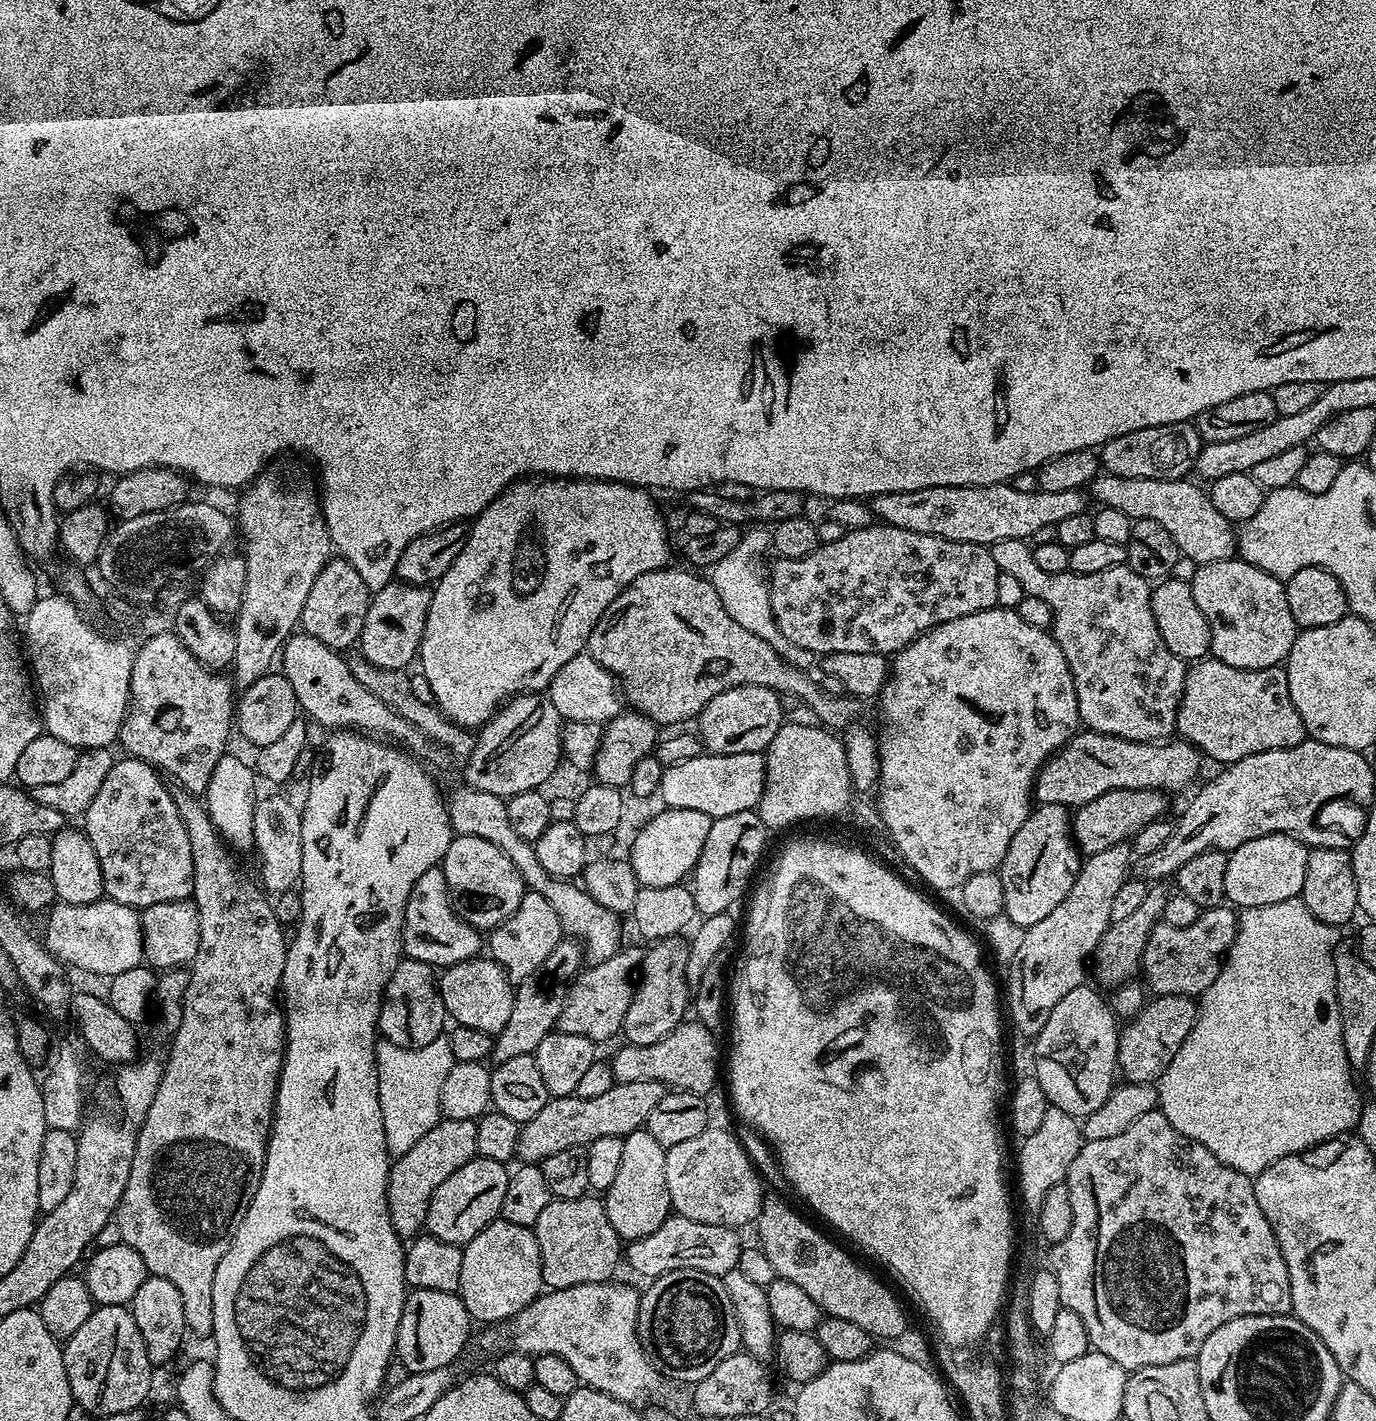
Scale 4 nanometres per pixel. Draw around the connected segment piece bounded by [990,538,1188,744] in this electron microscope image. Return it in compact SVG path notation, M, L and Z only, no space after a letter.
M1018 538L994 542L990 545L990 551L1000 571L1011 574L1020 583L1024 593L1042 598L1050 605L1050 631L1058 646L1062 646L1062 654L1074 678L1081 725L1093 732L1126 738L1130 742L1155 744L1167 741L1176 732L1178 706L1184 693L1188 668L1185 661L1166 650L1166 642L1162 642L1162 634L1158 634L1150 580L1135 573L1127 563L1115 564L1094 574L1078 574L1071 570L1062 574L1046 574L1046 570L1034 563L1029 541Z

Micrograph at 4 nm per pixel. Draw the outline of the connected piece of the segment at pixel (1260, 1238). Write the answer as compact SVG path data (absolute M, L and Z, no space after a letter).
M1155 1110L1143 1114L1127 1126L1126 1130L1122 1130L1122 1134L1112 1138L1085 1142L1078 1150L1078 1158L1070 1162L1066 1183L1070 1190L1070 1207L1074 1209L1074 1226L1070 1226L1070 1234L1066 1234L1062 1242L1051 1245L1050 1267L1054 1278L1058 1278L1061 1305L1078 1314L1078 1318L1082 1318L1089 1345L1095 1351L1114 1358L1118 1366L1135 1370L1190 1360L1198 1355L1202 1350L1202 1342L1206 1342L1206 1338L1210 1338L1210 1334L1214 1334L1218 1326L1226 1326L1226 1322L1234 1322L1234 1318L1286 1316L1291 1313L1290 1274L1286 1270L1286 1258L1282 1258L1278 1238L1274 1238L1274 1230L1270 1222L1266 1222L1262 1206L1258 1206L1253 1177L1226 1166L1218 1158L1214 1158L1214 1154L1210 1154L1206 1146L1186 1138L1186 1134L1178 1134L1178 1130L1170 1126L1164 1112Z

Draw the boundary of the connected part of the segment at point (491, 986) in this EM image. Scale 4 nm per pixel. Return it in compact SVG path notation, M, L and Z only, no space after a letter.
M481 954L473 960L458 962L443 969L439 973L438 983L445 1013L451 1019L453 1016L456 1024L474 1026L476 1030L495 1034L504 1029L510 1018L510 1010L514 1010L516 997L513 985L502 965L487 955Z

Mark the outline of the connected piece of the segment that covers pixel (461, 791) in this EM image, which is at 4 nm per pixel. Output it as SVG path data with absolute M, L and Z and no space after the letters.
M471 786L456 788L446 796L448 805L448 817L452 823L452 831L457 836L477 836L486 838L486 842L494 842L514 862L514 866L522 874L525 885L533 892L540 892L558 910L561 929L569 937L575 938L580 947L584 949L584 955L592 964L606 962L614 953L621 951L620 944L620 920L617 913L611 912L602 906L588 893L587 888L572 880L562 880L558 876L552 876L538 862L538 854L533 841L524 840L514 826L511 825L510 816L507 813L505 797L495 796L486 790L478 790Z

